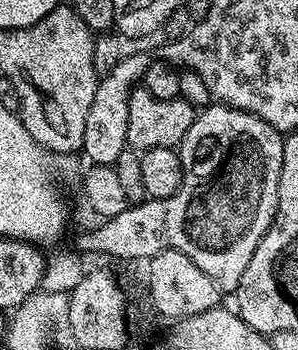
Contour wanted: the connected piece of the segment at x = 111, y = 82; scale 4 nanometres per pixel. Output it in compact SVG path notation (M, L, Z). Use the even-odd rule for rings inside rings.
M147 52L130 53L128 58L122 58L113 70L97 80L94 103L90 103L90 111L86 115L86 132L82 135L82 153L89 157L92 165L115 166L116 160L126 153L126 119L130 116L128 100L143 78L149 60Z

